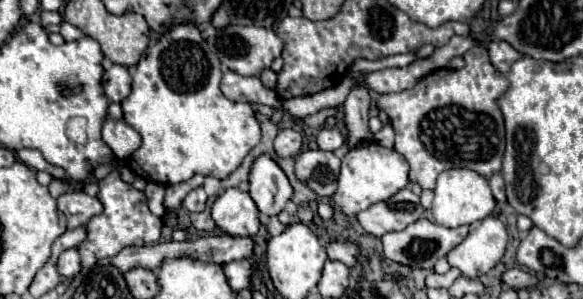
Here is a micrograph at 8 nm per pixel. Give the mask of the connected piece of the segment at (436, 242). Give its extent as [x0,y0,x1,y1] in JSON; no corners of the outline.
[382,218,470,270]

